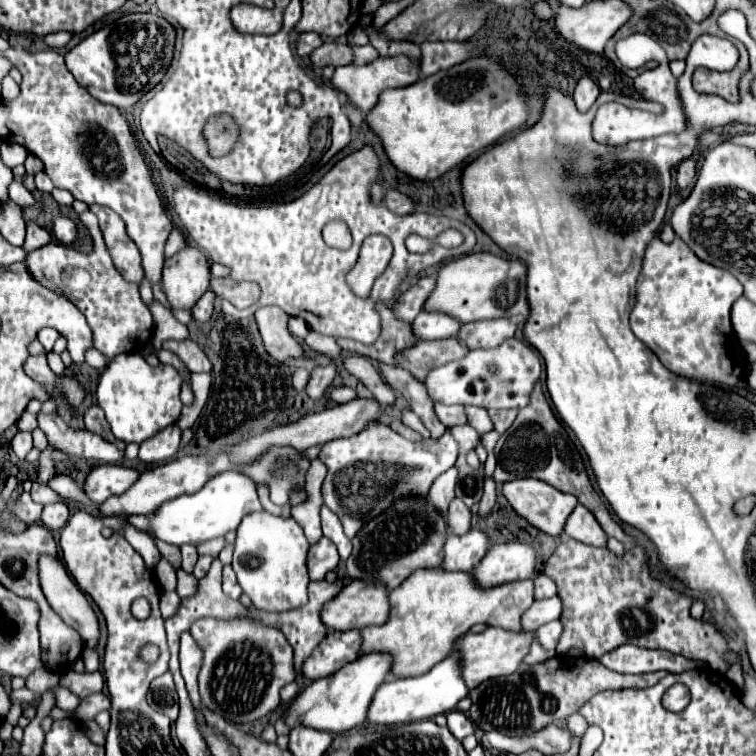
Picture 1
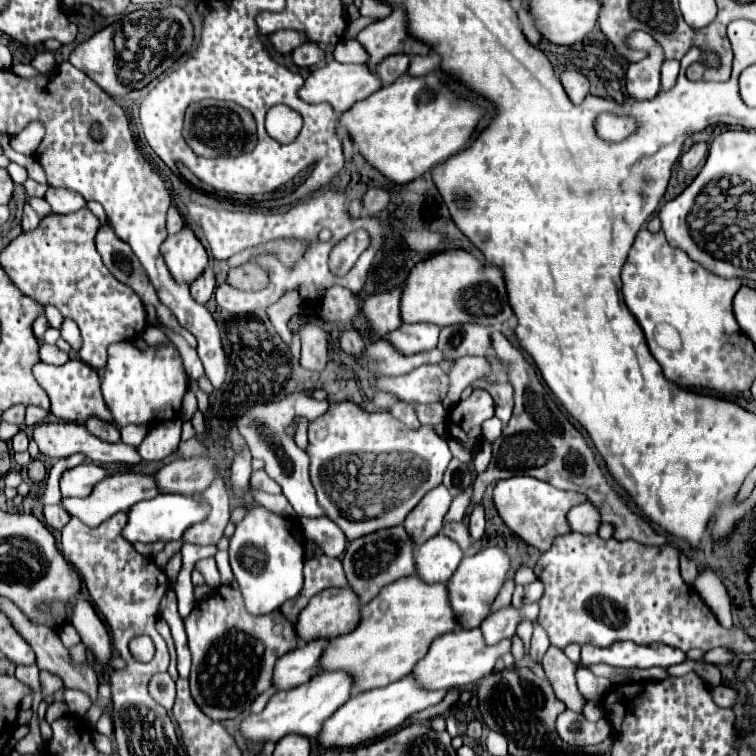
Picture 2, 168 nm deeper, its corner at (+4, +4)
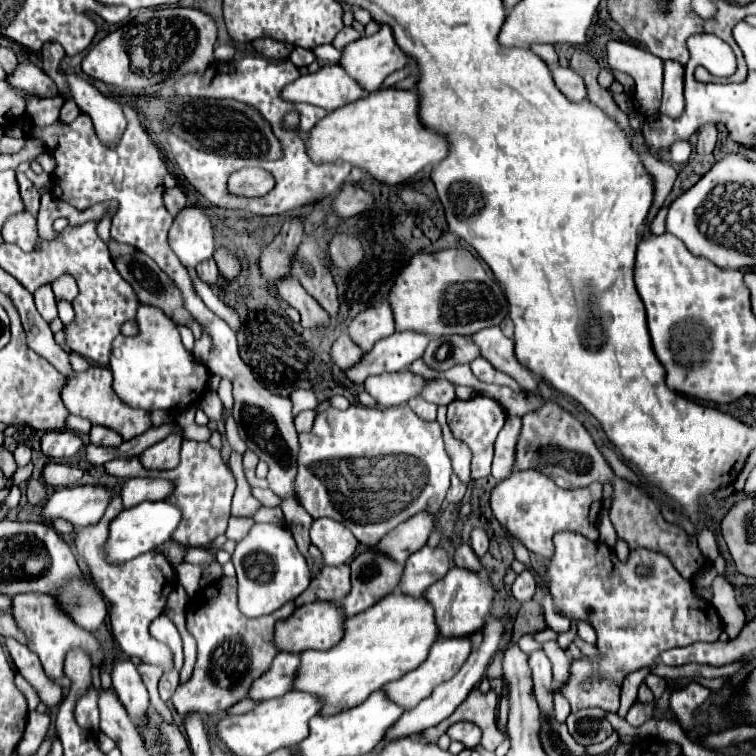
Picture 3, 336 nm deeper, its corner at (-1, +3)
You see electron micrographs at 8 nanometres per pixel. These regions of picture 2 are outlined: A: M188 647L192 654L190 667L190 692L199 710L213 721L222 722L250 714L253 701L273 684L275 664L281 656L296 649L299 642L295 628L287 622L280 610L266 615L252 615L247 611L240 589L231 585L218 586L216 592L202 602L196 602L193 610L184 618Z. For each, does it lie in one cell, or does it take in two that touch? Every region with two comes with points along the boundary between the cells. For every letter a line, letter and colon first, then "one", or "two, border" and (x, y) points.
A: one

